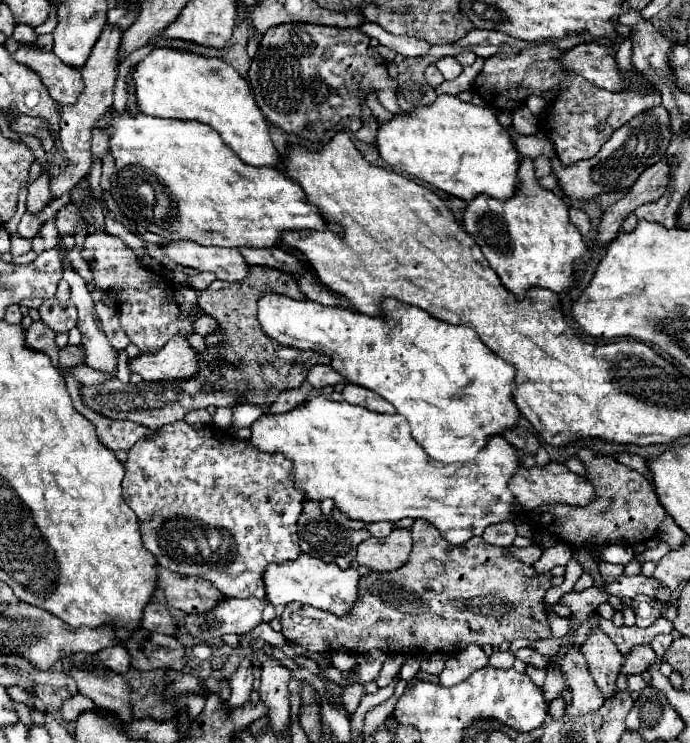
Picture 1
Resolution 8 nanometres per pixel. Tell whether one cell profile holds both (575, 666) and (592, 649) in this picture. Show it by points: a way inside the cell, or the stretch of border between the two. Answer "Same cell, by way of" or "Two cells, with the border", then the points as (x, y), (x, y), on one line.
Two cells, with the border (578, 647), (585, 656), (589, 671), (606, 700)

